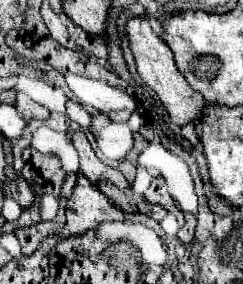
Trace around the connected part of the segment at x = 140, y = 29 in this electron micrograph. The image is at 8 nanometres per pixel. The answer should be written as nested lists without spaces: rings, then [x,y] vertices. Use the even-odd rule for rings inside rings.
[[[133,17],[133,19],[127,21],[125,33],[127,33],[129,45],[131,45],[135,63],[137,63],[137,73],[139,73],[139,77],[143,79],[143,83],[147,83],[147,85],[157,93],[157,97],[161,99],[163,107],[165,107],[167,113],[169,113],[171,123],[183,127],[183,125],[187,125],[187,123],[197,123],[197,121],[201,121],[201,119],[203,119],[203,107],[209,105],[209,101],[205,101],[203,95],[197,95],[197,91],[193,91],[191,87],[187,87],[183,75],[177,71],[177,67],[175,67],[175,63],[173,63],[173,53],[171,53],[169,47],[163,43],[163,39],[153,31],[151,23],[149,23],[147,19]]]

